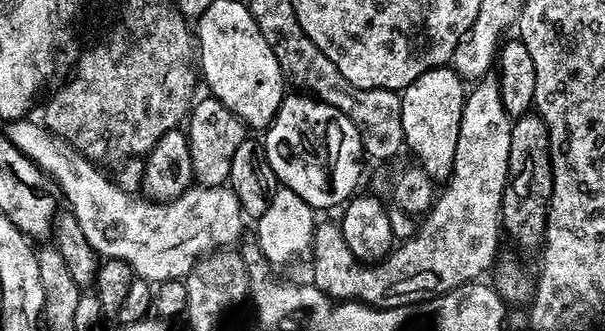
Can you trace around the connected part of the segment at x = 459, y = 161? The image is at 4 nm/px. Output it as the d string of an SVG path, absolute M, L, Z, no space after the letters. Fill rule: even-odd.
M494 75L481 77L480 80L473 82L472 88L467 92L466 102L464 103L464 111L460 115L460 135L456 143L456 159L452 163L452 171L450 178L444 183L446 189L437 194L433 200L433 205L425 214L426 222L419 224L412 238L403 240L401 243L395 244L390 254L382 261L367 263L356 259L356 255L352 255L352 251L348 251L348 243L344 243L344 235L341 228L337 224L334 225L330 221L319 220L314 227L314 244L312 246L312 254L314 253L314 277L312 284L316 286L322 293L327 293L329 297L335 301L359 301L362 305L372 305L375 309L395 309L396 307L405 307L405 305L416 305L420 301L425 301L432 297L440 297L443 293L447 293L450 289L456 289L459 285L469 285L477 282L481 273L489 274L495 268L496 260L494 256L498 253L498 233L503 232L502 227L502 193L506 189L506 176L508 175L508 147L512 144L512 127L514 121L508 115L508 111L504 111L504 103L500 103L500 87L498 86L498 78Z

